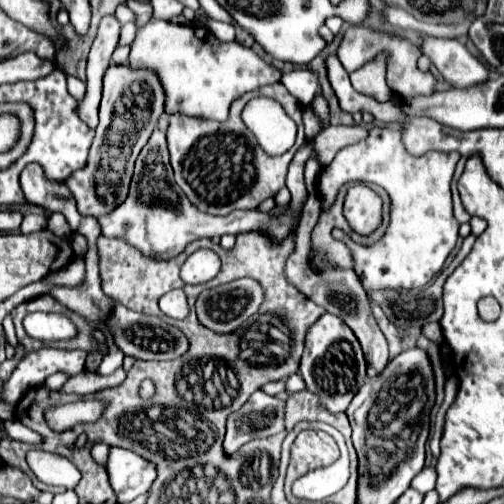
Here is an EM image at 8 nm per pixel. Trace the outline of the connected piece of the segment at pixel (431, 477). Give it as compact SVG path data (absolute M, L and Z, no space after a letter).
M425 467L425 469L411 481L411 487L413 487L415 491L419 491L419 493L427 493L427 491L431 491L431 489L435 487L435 479L437 479L435 469Z

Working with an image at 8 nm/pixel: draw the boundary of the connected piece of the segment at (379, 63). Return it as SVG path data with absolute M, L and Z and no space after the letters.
M383 55L363 65L361 69L349 73L349 77L351 77L351 85L355 87L355 91L369 95L377 101L391 99L391 89L385 83L385 57Z

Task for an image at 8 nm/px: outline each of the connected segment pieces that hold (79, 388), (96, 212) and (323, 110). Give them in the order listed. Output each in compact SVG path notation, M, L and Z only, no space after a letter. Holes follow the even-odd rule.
M121 369L117 373L113 373L113 375L109 375L109 377L101 377L97 373L83 371L77 377L69 379L59 391L75 395L91 395L91 393L97 393L97 391L107 389L107 387L117 387L121 381L123 381L123 371Z
M115 65L105 73L103 79L103 99L99 107L97 135L89 151L87 165L69 175L65 185L77 201L79 213L101 217L113 211L127 197L129 181L133 175L133 163L139 151L149 141L157 119L163 113L163 89L159 79L149 71L131 71L127 65ZM143 133L143 141L137 141Z
M317 95L317 97L311 101L311 105L313 105L313 109L315 109L315 115L319 115L319 117L323 119L323 127L327 127L327 125L329 125L329 107L327 107L325 97Z

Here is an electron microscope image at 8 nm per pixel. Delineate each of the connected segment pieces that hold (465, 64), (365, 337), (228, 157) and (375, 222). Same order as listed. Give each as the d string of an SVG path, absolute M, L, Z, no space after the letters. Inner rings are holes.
M423 37L423 55L433 61L453 89L467 89L489 79L487 67L457 39Z
M309 195L303 207L303 217L301 217L301 225L297 229L297 247L295 253L287 259L285 265L285 277L301 291L305 293L313 303L325 307L327 311L339 315L357 335L357 339L361 341L361 347L365 351L365 359L367 359L367 377L375 377L379 375L379 371L383 371L383 367L389 361L389 351L387 351L387 339L381 333L381 329L375 323L375 317L371 313L369 307L369 299L367 293L363 291L363 287L359 285L359 279L355 275L355 271L351 269L323 269L323 271L315 271L315 267L311 267L309 261L309 253L311 253L311 231L315 229L317 221L321 215L321 201L315 195Z
M277 83L277 85L259 87L251 93L241 95L231 105L229 119L223 123L173 113L169 117L167 143L169 143L175 181L185 191L189 201L203 213L229 215L231 211L237 211L237 209L243 209L243 211L255 209L261 201L273 197L281 187L285 187L287 167L289 167L295 151L305 143L305 135L303 135L303 121L301 121L301 111L297 107L297 99L285 89L285 85ZM259 95L279 101L283 105L285 113L297 123L295 145L279 157L267 155L259 147L259 143L255 141L251 131L247 131L247 127L241 119L241 111L247 105L247 101L251 101L253 97L259 97Z
M353 185L345 195L343 215L351 229L359 235L371 235L383 221L383 201L367 185Z

